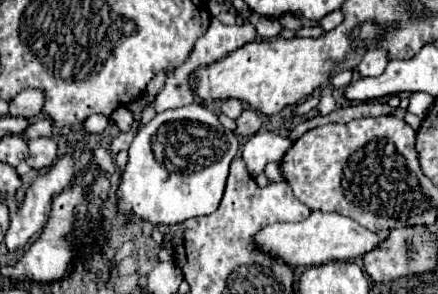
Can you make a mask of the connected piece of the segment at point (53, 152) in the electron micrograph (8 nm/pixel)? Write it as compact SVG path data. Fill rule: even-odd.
M33 138L29 140L29 158L31 168L47 168L57 158L57 144L53 138Z

